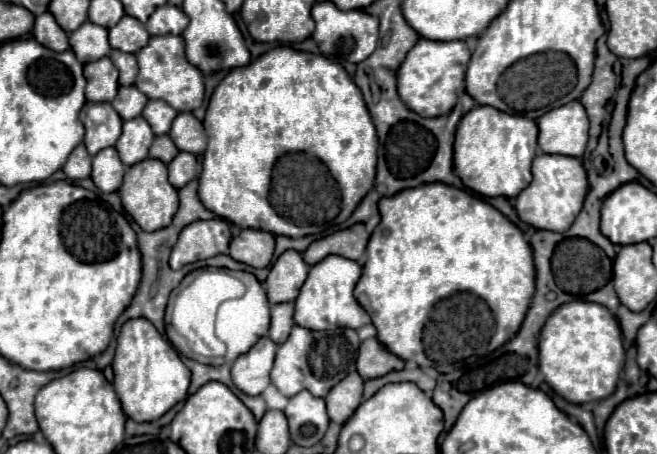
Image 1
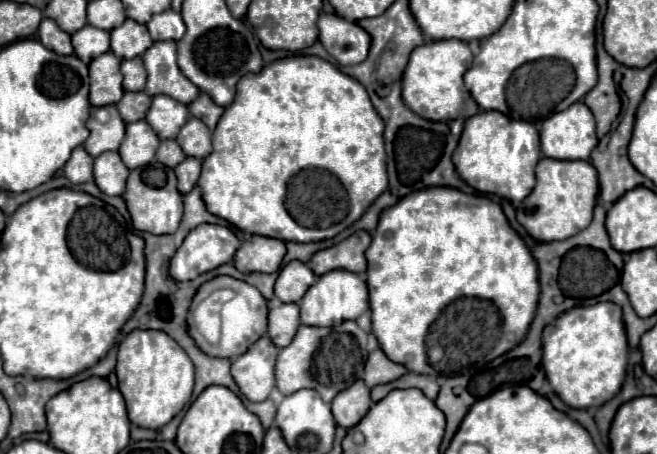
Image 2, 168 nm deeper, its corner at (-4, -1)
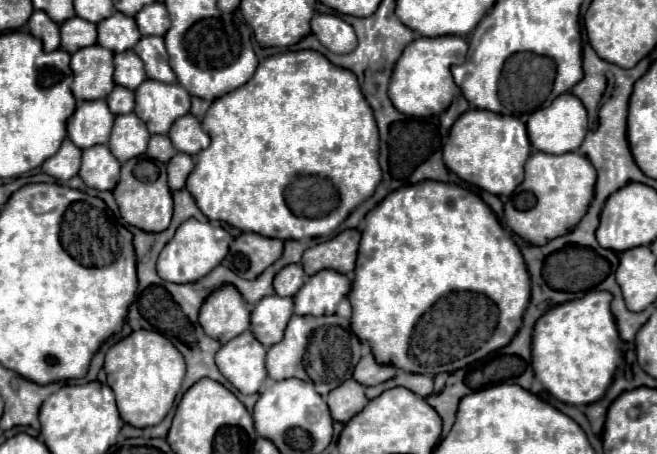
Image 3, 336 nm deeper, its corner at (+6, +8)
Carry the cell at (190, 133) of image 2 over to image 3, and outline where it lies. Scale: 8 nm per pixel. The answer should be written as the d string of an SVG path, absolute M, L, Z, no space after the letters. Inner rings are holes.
M186 114L186 116L178 118L172 124L168 136L172 138L172 144L176 146L178 152L184 152L184 154L190 154L190 156L196 156L210 142L208 134L202 130L200 120L194 118L192 114Z

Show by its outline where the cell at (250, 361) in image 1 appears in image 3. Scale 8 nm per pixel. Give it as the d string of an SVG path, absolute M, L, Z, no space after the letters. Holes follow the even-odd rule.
M244 332L218 350L216 366L242 394L256 394L268 378L264 356L266 348L250 332Z

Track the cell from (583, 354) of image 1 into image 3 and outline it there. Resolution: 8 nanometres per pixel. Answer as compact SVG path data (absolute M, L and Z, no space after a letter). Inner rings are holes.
M588 292L580 300L570 300L550 308L534 326L532 370L542 386L566 404L592 404L604 398L618 366L620 336L610 312L608 292Z

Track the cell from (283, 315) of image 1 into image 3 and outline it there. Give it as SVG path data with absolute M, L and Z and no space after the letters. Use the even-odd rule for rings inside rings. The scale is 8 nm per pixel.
M276 294L266 296L254 306L250 314L250 332L264 348L270 348L280 342L280 338L284 338L284 330L292 314L292 298L282 298Z

